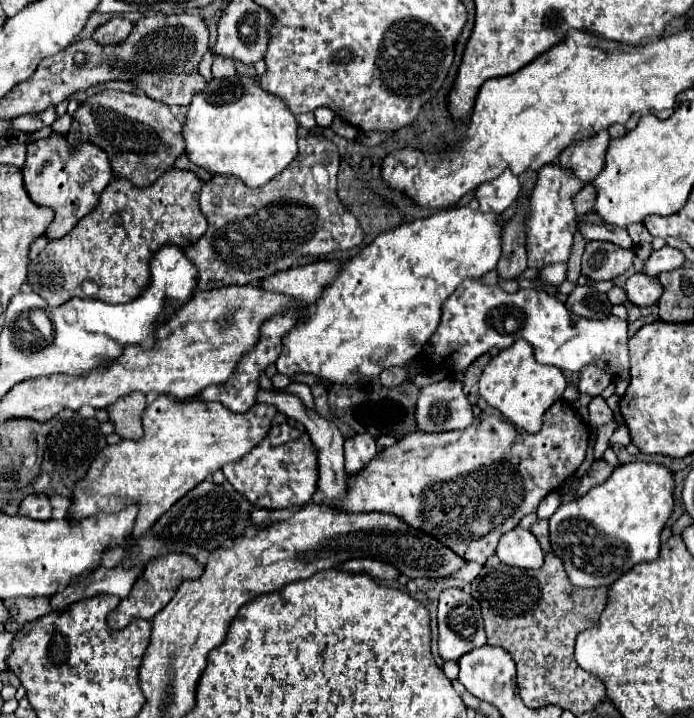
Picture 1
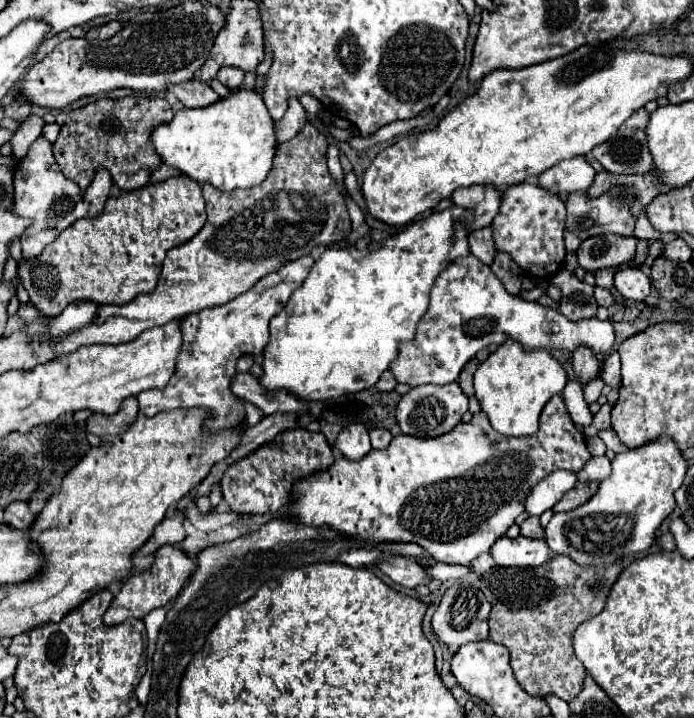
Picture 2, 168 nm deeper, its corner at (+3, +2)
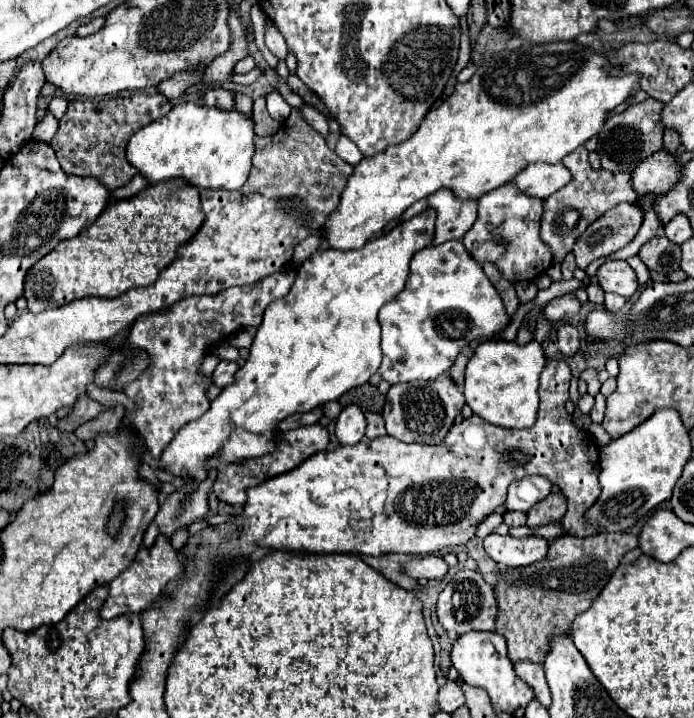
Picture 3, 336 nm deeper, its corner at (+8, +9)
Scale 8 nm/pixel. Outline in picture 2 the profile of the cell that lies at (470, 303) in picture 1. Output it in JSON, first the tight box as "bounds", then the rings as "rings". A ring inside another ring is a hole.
{"bounds":[389,255,615,387],"rings":[[[473,255],[457,257],[435,279],[429,307],[417,323],[415,337],[407,343],[399,343],[399,353],[391,361],[389,371],[397,383],[417,387],[421,383],[445,385],[453,383],[463,365],[475,357],[475,353],[489,345],[503,345],[505,341],[519,341],[527,349],[561,349],[571,353],[579,345],[591,347],[595,353],[605,353],[615,345],[615,331],[611,321],[597,317],[573,323],[565,319],[557,309],[545,309],[535,301],[513,297],[501,287],[501,281],[493,275],[489,265]]]}

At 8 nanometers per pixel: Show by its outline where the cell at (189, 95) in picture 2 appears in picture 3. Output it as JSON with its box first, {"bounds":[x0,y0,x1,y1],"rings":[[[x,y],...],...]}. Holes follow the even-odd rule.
{"bounds":[204,88,234,108],"rings":[[[208,88],[206,92],[204,92],[204,104],[206,106],[218,106],[218,108],[234,108],[234,96],[232,96],[232,92],[230,90],[226,90],[226,88]]]}

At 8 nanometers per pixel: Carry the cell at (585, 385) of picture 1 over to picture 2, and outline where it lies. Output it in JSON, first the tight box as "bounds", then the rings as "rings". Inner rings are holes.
{"bounds":[573,347,599,385],"rings":[[[577,347],[573,351],[573,369],[583,385],[589,383],[591,379],[595,379],[599,375],[599,363],[597,363],[593,351],[587,347]]]}

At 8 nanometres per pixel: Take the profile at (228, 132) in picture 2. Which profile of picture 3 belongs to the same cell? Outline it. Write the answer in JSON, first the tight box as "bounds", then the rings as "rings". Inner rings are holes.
{"bounds":[126,102,254,190],"rings":[[[182,102],[176,104],[166,116],[160,120],[154,120],[152,124],[140,128],[128,142],[126,146],[126,156],[128,162],[148,178],[148,182],[158,182],[158,180],[168,180],[168,178],[186,178],[198,188],[214,188],[214,190],[238,190],[250,172],[252,166],[252,156],[254,156],[254,118],[252,114],[244,114],[236,108],[224,112],[220,108],[212,106],[200,106],[194,102]]]}

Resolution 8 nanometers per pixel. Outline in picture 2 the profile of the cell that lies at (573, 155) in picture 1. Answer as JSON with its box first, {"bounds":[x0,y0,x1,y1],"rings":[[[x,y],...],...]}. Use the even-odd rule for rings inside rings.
{"bounds":[537,157,595,195],"rings":[[[577,157],[577,159],[567,159],[565,163],[557,163],[557,167],[551,167],[549,171],[543,171],[537,177],[537,185],[555,195],[561,195],[561,193],[589,189],[593,177],[595,169],[585,161],[585,157]]]}

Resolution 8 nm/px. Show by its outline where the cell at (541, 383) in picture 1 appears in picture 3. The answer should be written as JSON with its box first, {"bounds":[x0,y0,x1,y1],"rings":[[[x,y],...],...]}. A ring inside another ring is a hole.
{"bounds":[464,340,546,428],"rings":[[[488,340],[482,342],[466,366],[464,396],[466,404],[482,420],[502,428],[528,428],[536,422],[538,412],[538,378],[546,366],[546,356],[540,342],[528,344]]]}

